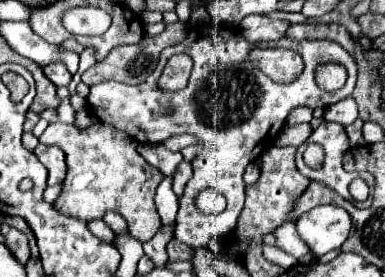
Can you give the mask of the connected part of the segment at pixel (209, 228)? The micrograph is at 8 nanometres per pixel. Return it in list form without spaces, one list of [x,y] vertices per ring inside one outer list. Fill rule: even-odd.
[[[206,25],[206,31],[200,26],[190,28],[188,36],[170,48],[164,48],[156,70],[146,78],[144,84],[130,86],[122,82],[102,82],[90,88],[88,104],[98,116],[100,122],[114,126],[136,138],[140,144],[162,144],[166,138],[176,134],[194,134],[203,141],[202,152],[192,160],[192,178],[186,182],[180,210],[176,218],[174,236],[192,248],[206,246],[210,240],[228,236],[236,222],[242,206],[244,206],[244,168],[256,160],[266,148],[270,148],[284,128],[288,114],[298,106],[308,108],[326,108],[346,96],[352,94],[358,76],[356,60],[332,40],[304,40],[296,42],[290,38],[280,38],[276,42],[266,44],[250,44],[236,28],[226,28],[221,25]],[[256,46],[266,48],[290,48],[304,56],[304,72],[292,84],[278,84],[264,76],[264,72],[256,70],[254,62],[250,60],[250,50]],[[170,54],[190,54],[194,60],[190,82],[184,90],[174,94],[164,94],[158,90],[156,82],[160,72]],[[320,62],[336,62],[342,64],[348,72],[346,84],[336,92],[322,90],[314,76]],[[232,76],[234,76],[234,90],[232,90]],[[158,116],[168,116],[170,120],[156,120]],[[212,188],[224,194],[226,208],[220,214],[204,214],[195,204],[195,198],[201,189]]]

